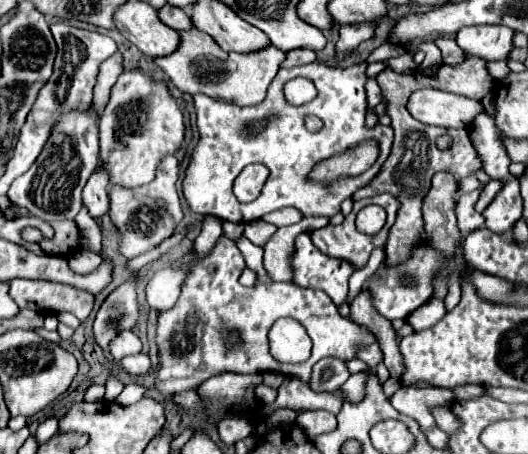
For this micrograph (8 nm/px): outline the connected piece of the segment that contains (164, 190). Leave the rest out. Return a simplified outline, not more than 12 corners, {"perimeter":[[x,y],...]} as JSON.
{"perimeter":[[179,161],[155,179],[109,187],[109,215],[127,259],[157,247],[183,219]]}

